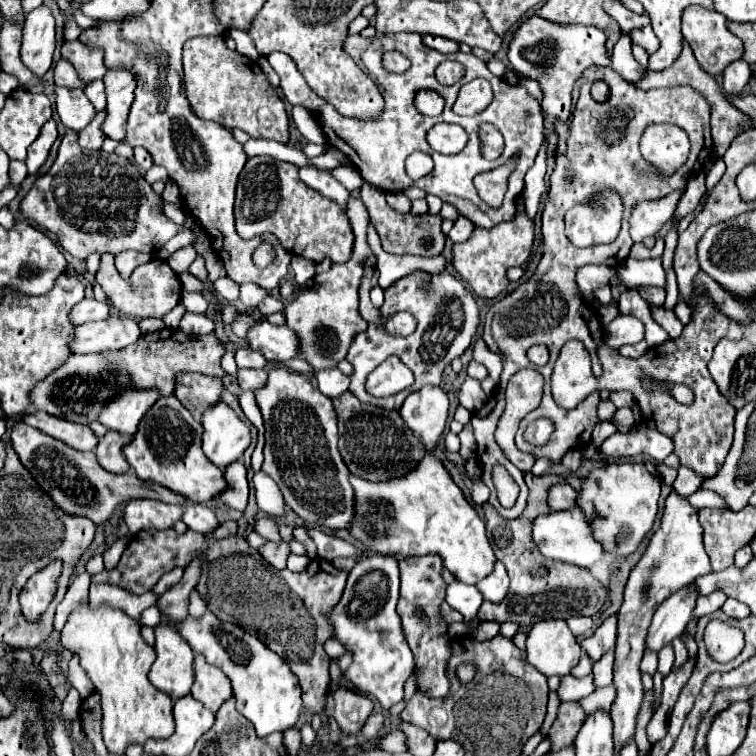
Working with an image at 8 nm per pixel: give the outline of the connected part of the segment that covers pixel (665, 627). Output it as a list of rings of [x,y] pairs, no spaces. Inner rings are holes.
[[[692,583],[680,587],[674,595],[670,595],[654,613],[646,649],[660,651],[672,639],[682,635],[692,617],[696,599],[698,599],[698,595],[696,595],[696,587]]]

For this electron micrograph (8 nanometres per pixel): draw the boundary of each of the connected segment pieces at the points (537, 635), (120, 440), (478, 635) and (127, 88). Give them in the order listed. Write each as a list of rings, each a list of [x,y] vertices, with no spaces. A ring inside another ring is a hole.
[[[562,619],[538,621],[528,631],[526,661],[546,677],[568,675],[578,663],[580,653],[576,637]]]
[[[108,431],[98,447],[96,447],[96,457],[98,457],[98,463],[106,469],[106,471],[112,471],[112,473],[124,473],[130,469],[130,465],[126,463],[126,457],[122,453],[122,447],[126,447],[128,443],[132,441],[132,437],[126,437],[126,435],[120,435],[116,431]]]
[[[484,621],[477,627],[473,637],[477,641],[487,641],[498,635],[499,630],[499,623]]]
[[[114,67],[108,69],[104,75],[106,83],[106,97],[108,97],[108,119],[104,121],[104,133],[110,139],[122,139],[124,137],[124,123],[130,111],[130,105],[134,101],[134,89],[136,89],[136,75],[130,69]]]

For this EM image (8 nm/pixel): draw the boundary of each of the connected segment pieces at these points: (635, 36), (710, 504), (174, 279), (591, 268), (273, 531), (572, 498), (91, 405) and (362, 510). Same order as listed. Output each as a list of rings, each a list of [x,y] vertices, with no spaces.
[[[650,25],[640,27],[640,29],[632,29],[632,31],[628,33],[628,37],[630,37],[634,43],[642,45],[648,53],[656,51],[656,47],[658,47],[658,39],[656,39],[656,35],[654,35],[654,31],[652,31]]]
[[[699,489],[696,493],[687,497],[688,502],[698,508],[723,508],[727,509],[724,499],[719,494],[712,490]]]
[[[104,253],[102,263],[100,263],[100,271],[96,273],[96,281],[108,293],[110,303],[122,315],[128,315],[128,317],[132,317],[136,321],[140,321],[144,317],[162,319],[170,309],[174,309],[180,303],[180,295],[182,295],[182,285],[180,285],[178,275],[162,259],[152,259],[150,263],[144,263],[140,267],[136,267],[132,271],[130,279],[122,279],[120,273],[116,271],[116,267],[114,267],[114,257],[110,253]]]
[[[584,265],[576,271],[576,283],[582,289],[582,293],[588,297],[588,301],[594,301],[592,291],[608,285],[612,275],[614,275],[612,267],[606,269],[604,265]]]
[[[262,519],[262,521],[256,523],[256,533],[260,533],[262,537],[266,537],[266,539],[270,539],[270,541],[278,541],[278,543],[282,541],[282,537],[278,535],[278,527],[276,527],[276,523],[270,525],[268,519]]]
[[[568,483],[558,485],[558,487],[550,487],[548,503],[550,503],[550,509],[552,509],[552,511],[572,509],[572,507],[576,507],[576,499],[578,499],[578,493],[576,493],[576,489],[570,487]]]
[[[164,327],[140,335],[138,343],[122,351],[68,357],[68,363],[58,367],[40,387],[36,387],[36,391],[32,391],[32,405],[58,419],[90,425],[98,421],[102,407],[126,389],[158,389],[158,393],[166,397],[174,393],[176,377],[182,373],[202,373],[224,379],[228,375],[220,365],[224,353],[226,345],[214,333],[198,337]]]
[[[428,453],[420,461],[420,467],[404,479],[392,479],[392,483],[368,483],[352,475],[350,483],[356,491],[356,515],[350,533],[372,551],[402,557],[436,553],[456,581],[466,585],[476,585],[494,571],[496,557],[484,521],[432,453]]]

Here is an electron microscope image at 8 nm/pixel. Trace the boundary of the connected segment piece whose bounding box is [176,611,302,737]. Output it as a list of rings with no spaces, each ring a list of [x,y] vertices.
[[[210,611],[204,619],[188,617],[176,625],[180,635],[190,643],[192,651],[202,653],[208,663],[220,667],[234,687],[234,699],[238,711],[254,725],[258,737],[266,737],[276,731],[286,731],[296,725],[302,711],[302,691],[292,675],[288,663],[274,651],[270,651],[258,637],[242,631],[234,625],[222,625]]]

